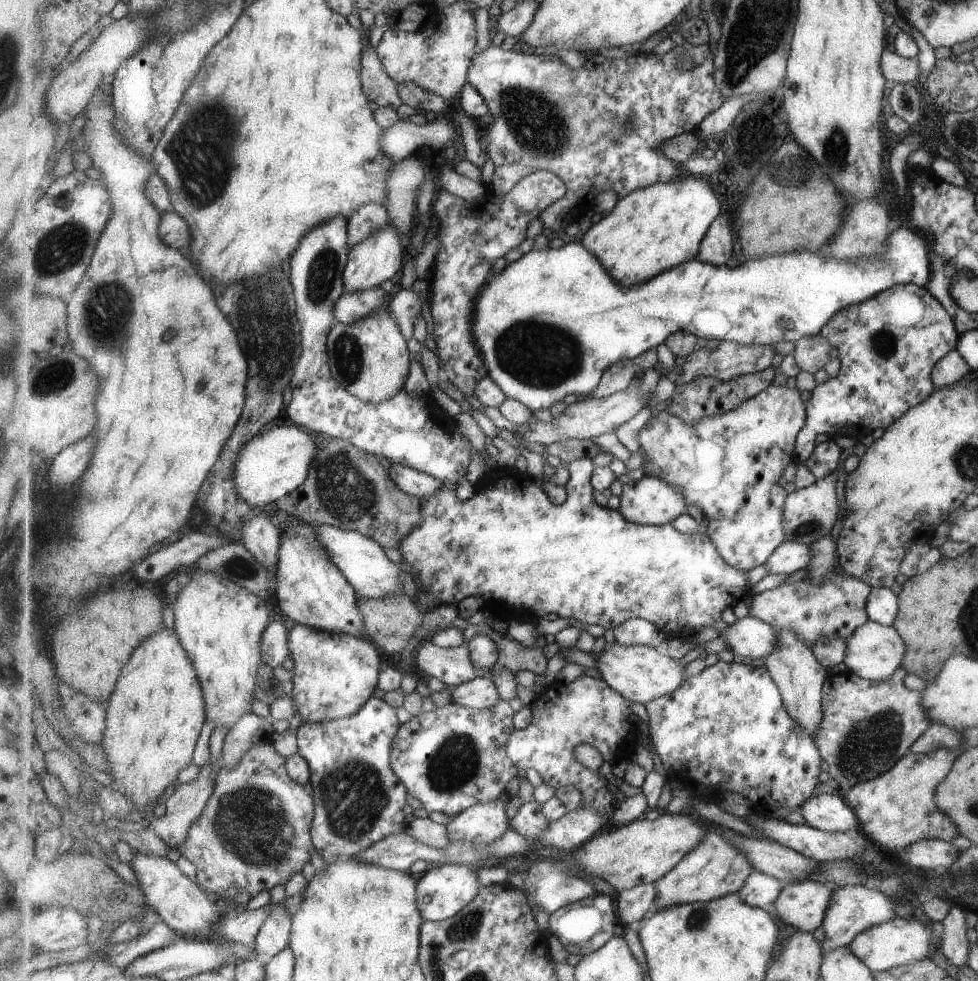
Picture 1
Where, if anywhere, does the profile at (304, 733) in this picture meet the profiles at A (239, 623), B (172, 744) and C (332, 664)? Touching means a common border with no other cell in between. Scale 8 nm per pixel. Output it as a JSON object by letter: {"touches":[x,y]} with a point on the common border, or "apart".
{"A":"apart","B":"apart","C":{"touches":[337,718]}}

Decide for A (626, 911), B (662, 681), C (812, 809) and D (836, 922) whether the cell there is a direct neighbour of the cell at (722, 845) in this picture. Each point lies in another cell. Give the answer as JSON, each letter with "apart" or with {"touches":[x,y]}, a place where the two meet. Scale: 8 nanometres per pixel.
{"A":{"touches":[654,897]},"B":"apart","C":"apart","D":"apart"}

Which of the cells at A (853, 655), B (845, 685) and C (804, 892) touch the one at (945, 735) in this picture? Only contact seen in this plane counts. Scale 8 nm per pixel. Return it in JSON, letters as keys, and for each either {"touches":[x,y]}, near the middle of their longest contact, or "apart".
{"A":"apart","B":{"touches":[918,736]},"C":"apart"}

